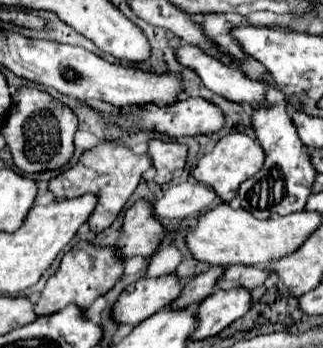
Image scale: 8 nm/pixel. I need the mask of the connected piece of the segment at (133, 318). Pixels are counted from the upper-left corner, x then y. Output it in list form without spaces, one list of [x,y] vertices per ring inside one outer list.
[[[174,274],[160,278],[140,278],[130,284],[114,302],[112,318],[116,324],[138,326],[144,318],[150,318],[158,310],[170,306],[180,296],[182,282]]]

